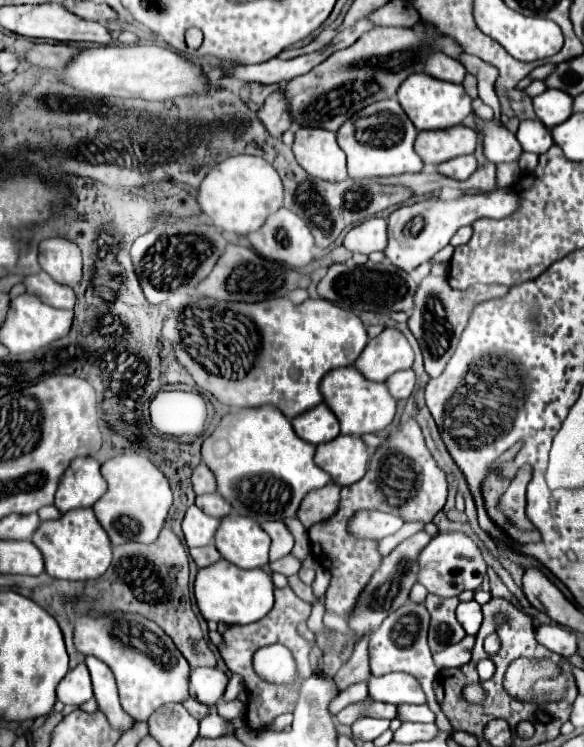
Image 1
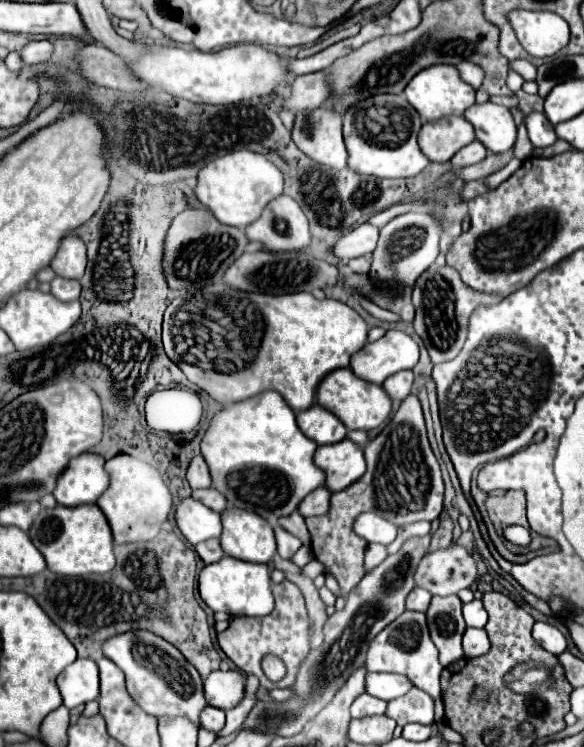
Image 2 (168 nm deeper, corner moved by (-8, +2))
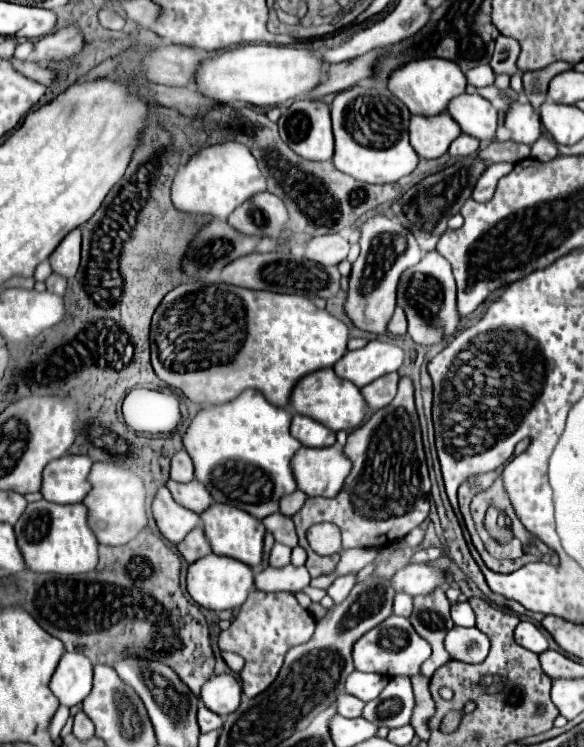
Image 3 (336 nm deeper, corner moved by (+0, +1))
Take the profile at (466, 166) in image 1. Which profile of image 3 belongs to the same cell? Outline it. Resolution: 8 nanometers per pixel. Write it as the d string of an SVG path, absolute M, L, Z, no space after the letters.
M464 132L450 144L450 150L448 150L448 154L450 156L470 156L470 154L474 154L476 150L478 150L478 140L476 138L472 138L472 136L466 136Z

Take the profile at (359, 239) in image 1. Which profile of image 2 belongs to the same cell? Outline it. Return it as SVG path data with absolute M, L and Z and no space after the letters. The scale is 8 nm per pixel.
M362 223L360 227L356 227L354 231L350 231L348 235L344 235L342 239L336 241L334 253L336 253L336 257L340 257L344 261L368 255L376 249L378 235L380 235L380 227L376 227L372 223Z

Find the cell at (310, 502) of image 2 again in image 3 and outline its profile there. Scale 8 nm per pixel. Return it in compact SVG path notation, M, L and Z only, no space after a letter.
M296 490L296 492L288 494L288 496L282 496L280 498L280 512L284 516L294 516L302 508L302 504L306 502L306 498L308 496L302 490Z

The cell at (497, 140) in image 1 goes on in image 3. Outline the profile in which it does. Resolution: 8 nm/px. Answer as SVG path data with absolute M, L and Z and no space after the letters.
M460 94L452 104L448 104L446 112L456 120L462 132L478 138L478 140L494 140L498 126L498 112L492 108L488 100L480 94Z

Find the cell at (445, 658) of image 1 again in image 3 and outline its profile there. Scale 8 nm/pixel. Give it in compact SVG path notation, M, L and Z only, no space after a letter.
M454 626L444 638L444 648L450 654L450 658L476 664L488 656L490 642L488 636L482 634L478 628Z

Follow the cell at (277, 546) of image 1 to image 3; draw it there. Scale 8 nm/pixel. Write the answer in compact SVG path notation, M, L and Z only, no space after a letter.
M276 542L272 552L270 552L270 566L272 568L284 568L288 564L290 564L290 548Z

